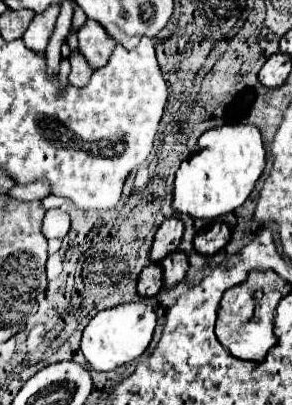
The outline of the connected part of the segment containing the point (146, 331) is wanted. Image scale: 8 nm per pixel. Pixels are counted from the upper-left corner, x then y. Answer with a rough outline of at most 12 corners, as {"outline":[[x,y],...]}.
{"outline":[[145,303],[99,311],[81,353],[95,371],[137,359],[155,329]]}

